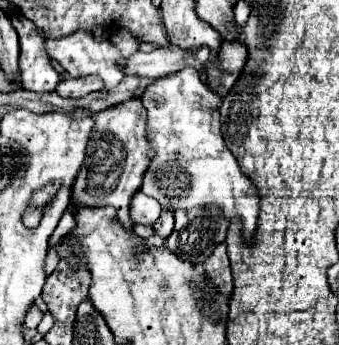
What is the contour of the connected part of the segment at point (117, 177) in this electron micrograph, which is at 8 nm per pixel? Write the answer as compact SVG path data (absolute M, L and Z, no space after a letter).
M129 99L117 107L109 107L93 115L93 131L87 145L85 163L73 185L73 207L103 207L111 205L117 209L119 223L133 233L133 221L129 217L129 205L133 195L141 189L143 173L147 171L151 147L145 139L147 111L141 99Z

